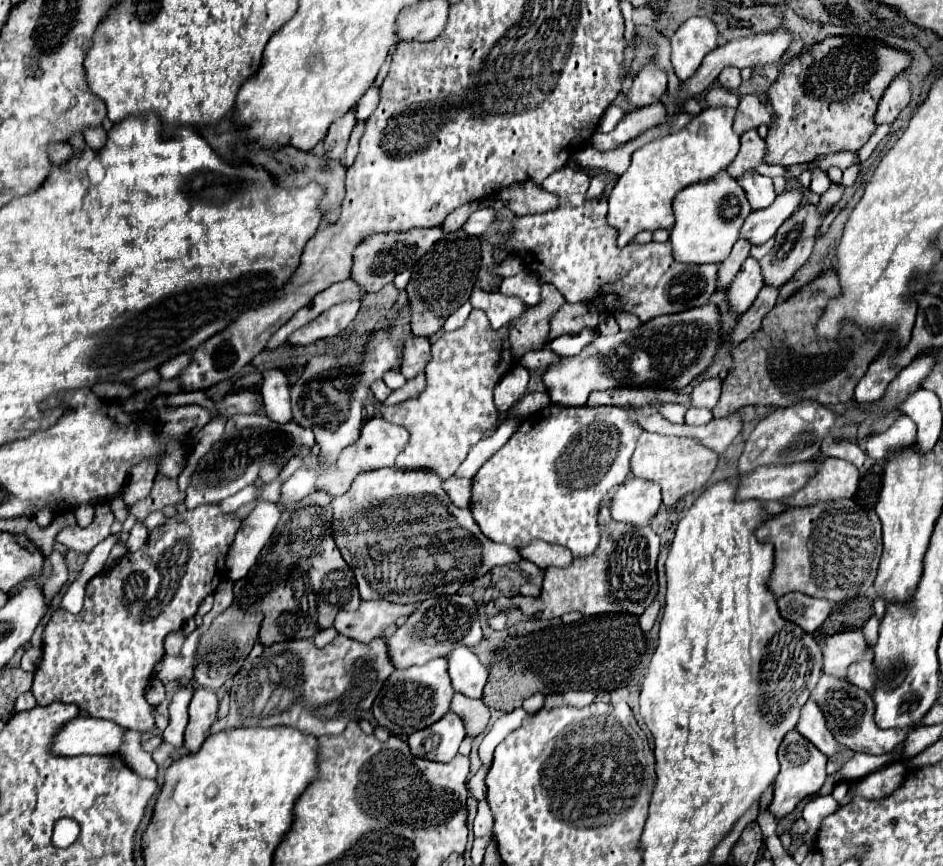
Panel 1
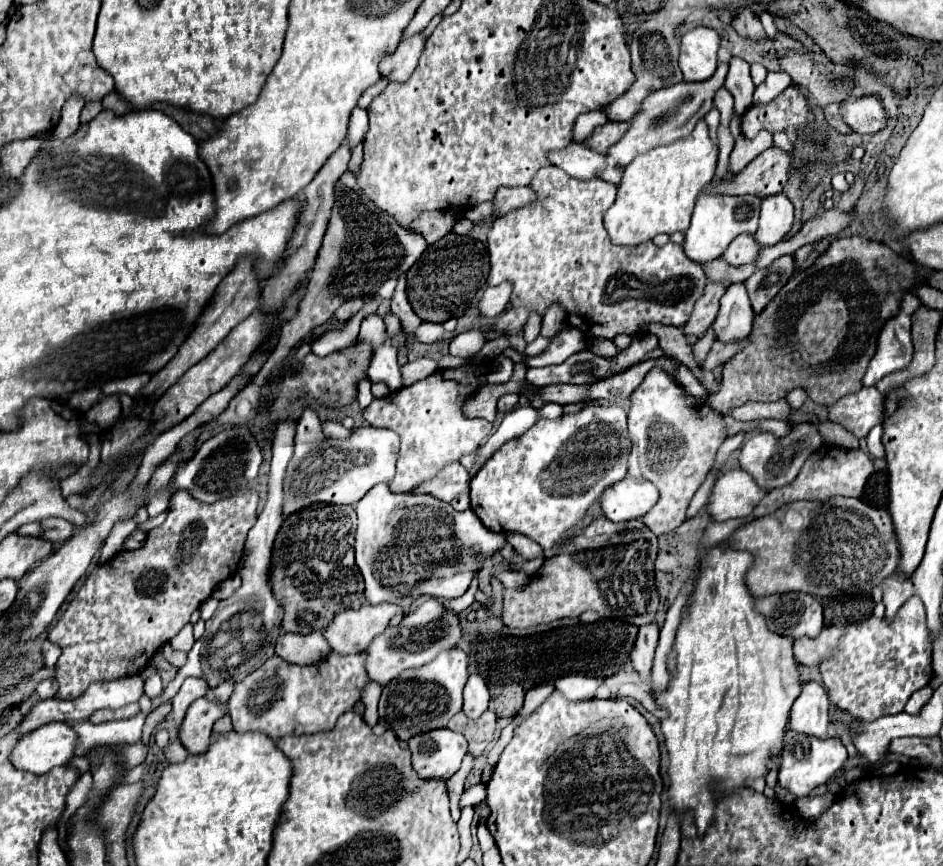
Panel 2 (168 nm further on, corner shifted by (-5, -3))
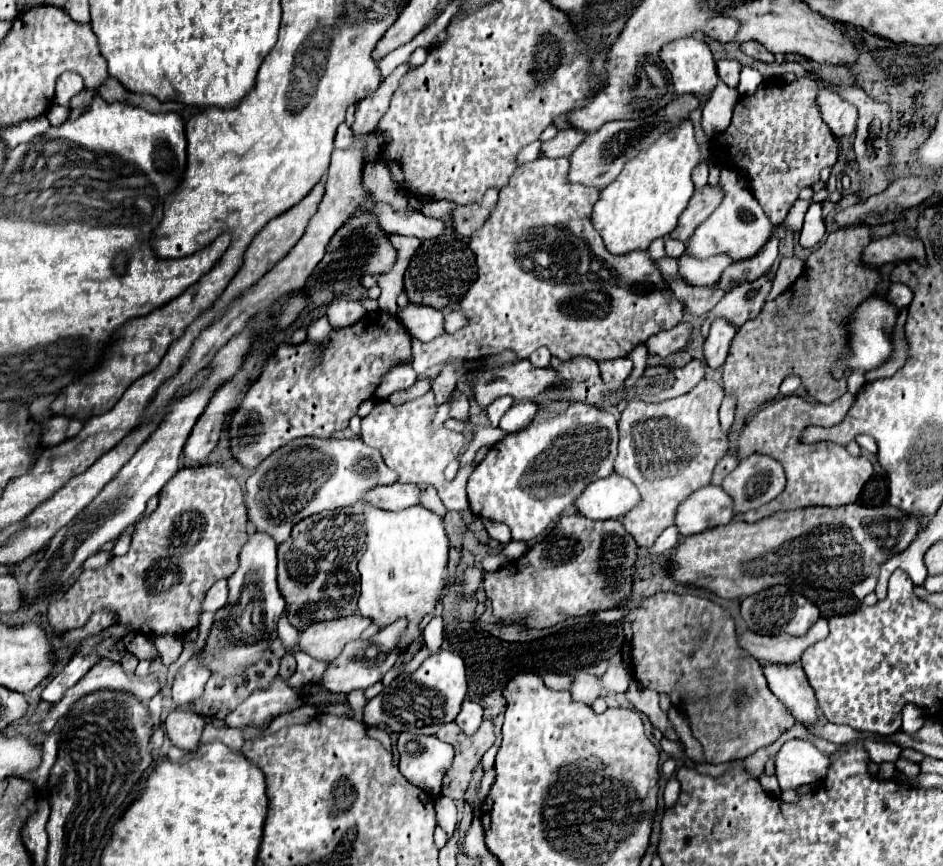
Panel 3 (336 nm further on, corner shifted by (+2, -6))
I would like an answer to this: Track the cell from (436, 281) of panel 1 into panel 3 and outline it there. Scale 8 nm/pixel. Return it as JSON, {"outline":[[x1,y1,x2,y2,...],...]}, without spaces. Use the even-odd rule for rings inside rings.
{"outline":[[443,234,441,238,421,242,405,272,405,290,411,302,441,310,445,306,455,306,461,302,461,298,477,278,475,270,475,254,469,250,467,242,463,242,455,234]]}

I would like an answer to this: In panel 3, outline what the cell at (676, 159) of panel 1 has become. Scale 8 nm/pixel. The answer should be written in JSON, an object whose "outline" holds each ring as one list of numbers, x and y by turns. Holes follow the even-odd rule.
{"outline":[[691,120,665,132,653,146,625,162,621,174,603,190,591,210,591,222,603,236,611,254,625,254,631,250,647,250,657,238,673,232,681,212,687,208,695,186,691,172,703,154,703,146,695,142]]}

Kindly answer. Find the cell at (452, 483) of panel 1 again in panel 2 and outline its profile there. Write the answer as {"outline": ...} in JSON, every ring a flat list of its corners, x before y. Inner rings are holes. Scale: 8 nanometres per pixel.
{"outline":[[452,463,452,465,446,465,440,475,436,475,434,479,430,481,424,481,420,483,418,487,414,487,412,491,418,491,418,493,430,493,442,501,454,501,460,493,468,493,470,489,470,477,468,477,468,471,460,465,460,463]]}

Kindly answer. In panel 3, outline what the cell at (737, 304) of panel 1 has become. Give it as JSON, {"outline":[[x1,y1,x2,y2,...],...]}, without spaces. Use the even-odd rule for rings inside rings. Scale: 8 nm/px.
{"outline":[[717,320,711,326,711,332,705,340,703,346,703,358,705,358,705,366,709,366,711,370,721,370,725,364,725,358,729,354,729,344,733,340,733,336,737,334,737,328,731,326,725,320]]}

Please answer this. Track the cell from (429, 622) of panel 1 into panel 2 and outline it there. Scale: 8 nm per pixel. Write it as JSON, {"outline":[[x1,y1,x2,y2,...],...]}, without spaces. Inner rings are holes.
{"outline":[[428,599,416,611,408,613,398,627,388,627,382,635,378,635,372,641,372,645,366,649,368,677,380,685,386,685,392,679,396,679,396,675,400,675,402,671,418,669,430,663,438,653,456,647,462,637,464,637,464,629,462,629,460,615,446,609,442,601]]}

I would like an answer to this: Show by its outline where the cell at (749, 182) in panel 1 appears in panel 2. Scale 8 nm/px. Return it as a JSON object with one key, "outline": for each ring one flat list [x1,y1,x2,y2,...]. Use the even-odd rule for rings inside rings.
{"outline":[[770,195,760,203,760,227,756,231,756,241,762,247,774,245,790,231,794,221,794,207,786,195]]}

